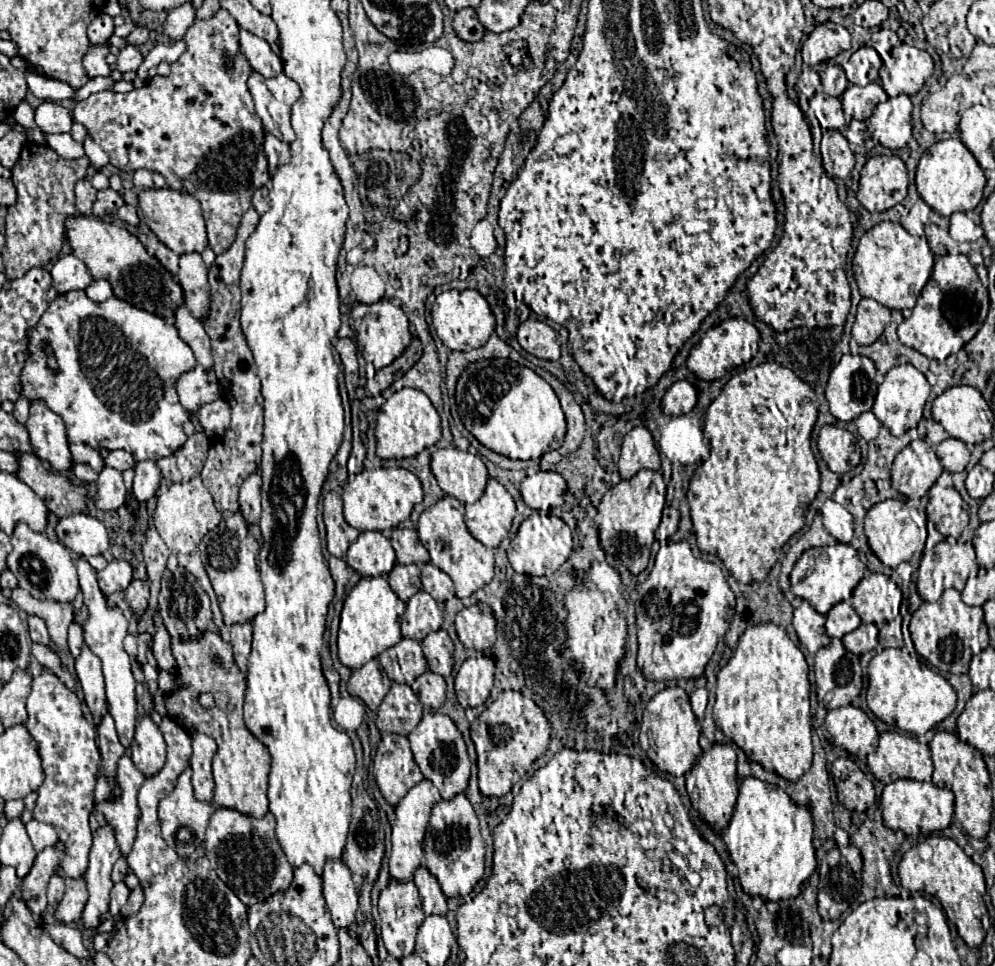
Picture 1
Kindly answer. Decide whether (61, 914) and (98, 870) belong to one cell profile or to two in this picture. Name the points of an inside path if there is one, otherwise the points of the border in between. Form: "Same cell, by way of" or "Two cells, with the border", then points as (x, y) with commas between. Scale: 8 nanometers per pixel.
Two cells, with the border (81, 921), (82, 912), (84, 911), (85, 905), (88, 903), (89, 898), (87, 883), (85, 883), (85, 875)

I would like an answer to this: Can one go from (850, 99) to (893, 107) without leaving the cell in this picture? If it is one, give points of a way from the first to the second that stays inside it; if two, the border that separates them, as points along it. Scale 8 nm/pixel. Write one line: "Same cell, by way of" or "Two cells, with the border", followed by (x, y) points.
Two cells, with the border (867, 122), (875, 112), (876, 106), (884, 103), (889, 97)

